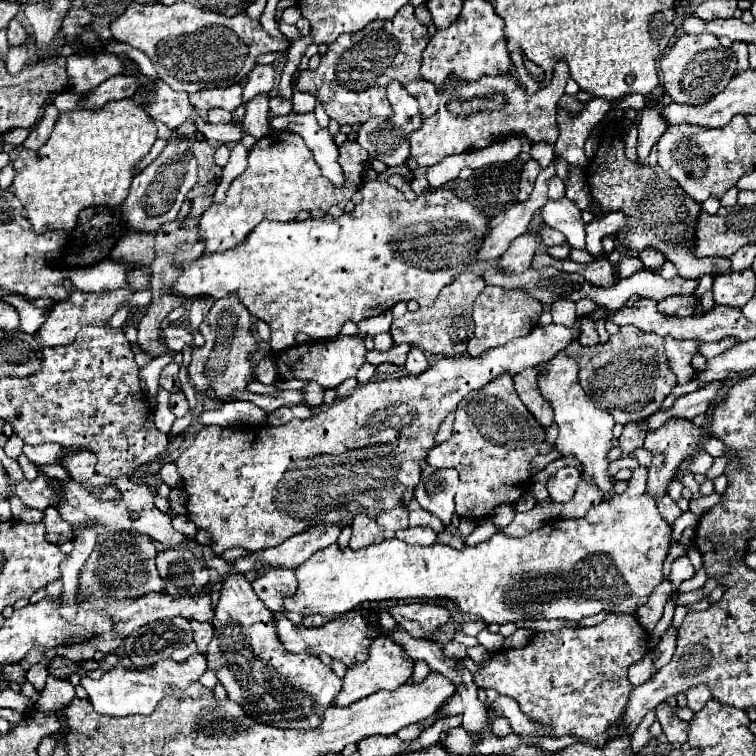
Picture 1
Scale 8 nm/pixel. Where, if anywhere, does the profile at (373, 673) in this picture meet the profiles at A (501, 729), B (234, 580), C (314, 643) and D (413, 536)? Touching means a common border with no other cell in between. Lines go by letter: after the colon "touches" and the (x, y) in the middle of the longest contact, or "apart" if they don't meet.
A: apart
B: touches (338, 692)
C: touches (366, 659)
D: apart

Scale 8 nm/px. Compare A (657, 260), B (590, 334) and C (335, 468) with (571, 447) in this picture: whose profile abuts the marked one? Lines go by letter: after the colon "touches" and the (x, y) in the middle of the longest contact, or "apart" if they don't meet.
A: apart
B: apart
C: touches (554, 356)

